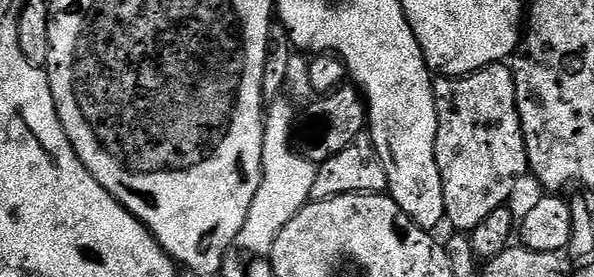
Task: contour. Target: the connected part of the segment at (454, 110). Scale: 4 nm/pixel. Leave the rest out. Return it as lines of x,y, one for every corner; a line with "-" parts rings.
497,63
464,77
437,76
432,90
438,115
436,162
442,175
444,216
453,230
471,231
509,204
520,176
529,172
512,70

